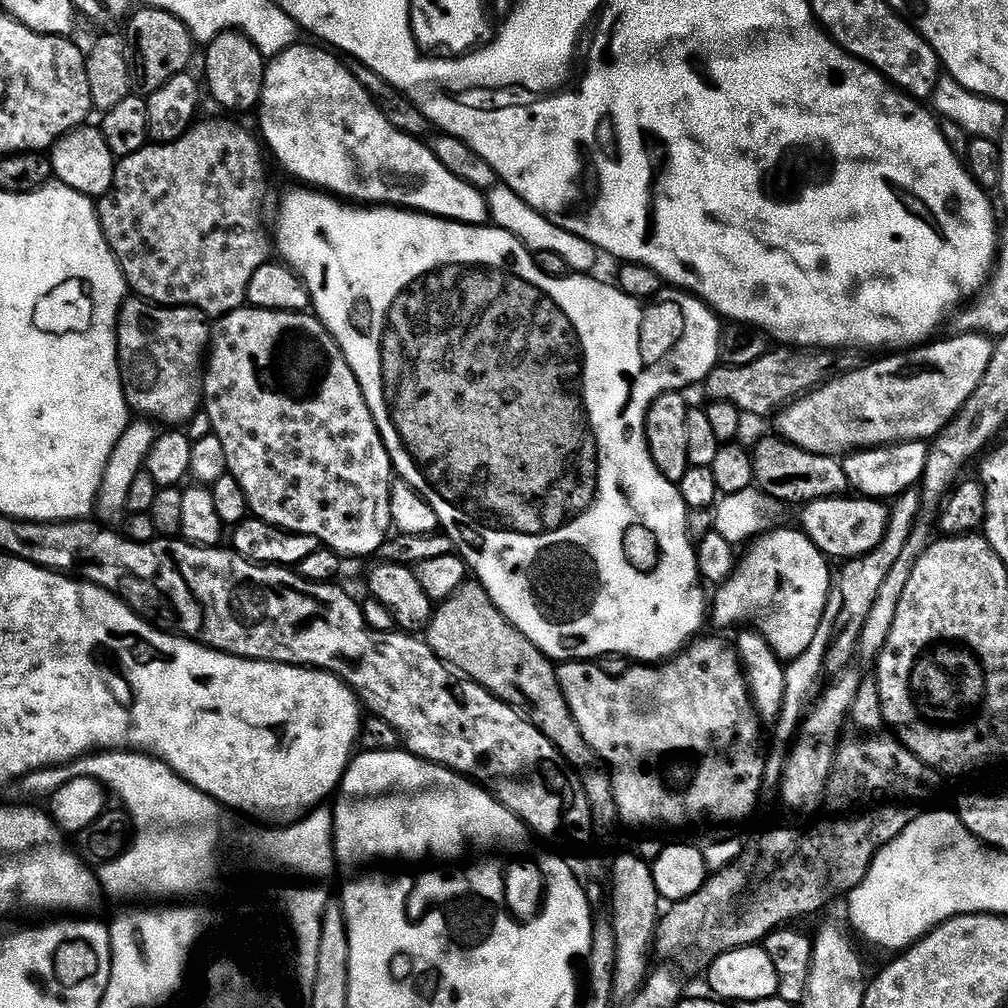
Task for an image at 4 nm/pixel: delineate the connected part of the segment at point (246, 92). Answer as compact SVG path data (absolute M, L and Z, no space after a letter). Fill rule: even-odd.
M227 31L215 36L203 49L204 76L206 92L220 108L228 112L248 112L260 103L260 95L264 89L264 69L266 58L240 32Z

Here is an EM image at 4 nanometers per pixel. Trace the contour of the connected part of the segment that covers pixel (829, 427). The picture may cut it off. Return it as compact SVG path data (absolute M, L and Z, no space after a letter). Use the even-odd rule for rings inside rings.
M979 332L952 334L949 337L949 340L937 339L899 354L888 354L892 356L876 360L865 368L857 366L851 372L843 372L826 381L805 396L799 396L775 413L775 435L804 450L837 458L853 450L903 444L905 440L931 441L955 419L963 404L978 389L993 352L993 341Z

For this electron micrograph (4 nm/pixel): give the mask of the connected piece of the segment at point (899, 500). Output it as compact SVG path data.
M909 490L895 497L888 514L888 529L884 535L884 541L873 552L868 552L841 567L844 569L838 572L838 592L844 595L844 621L839 633L846 636L846 630L850 630L850 626L854 622L858 626L862 626L862 622L866 622L867 616L878 598L879 588L885 582L890 568L894 566L894 562L902 560L905 555L903 544L910 538L911 532L914 531L921 519L920 508L922 509L922 501L919 491Z

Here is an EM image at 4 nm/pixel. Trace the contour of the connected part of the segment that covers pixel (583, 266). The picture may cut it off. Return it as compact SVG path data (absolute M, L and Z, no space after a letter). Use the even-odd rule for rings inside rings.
M497 183L495 188L487 189L486 195L488 215L495 227L514 234L514 238L518 238L533 253L549 251L558 254L566 262L569 273L592 274L597 271L595 268L598 250L590 242L586 242L586 238L578 238L578 234L570 234L570 230L550 222L542 214L538 214L538 210L522 202L522 198L518 198L518 194L514 194L514 190L510 190L505 184Z

